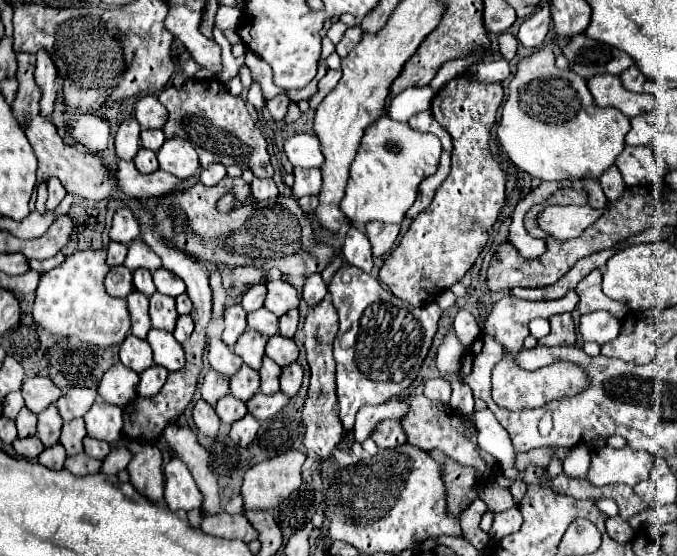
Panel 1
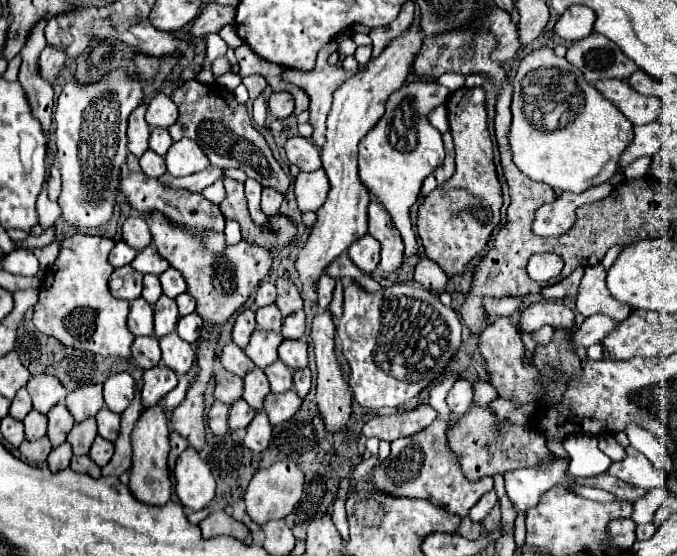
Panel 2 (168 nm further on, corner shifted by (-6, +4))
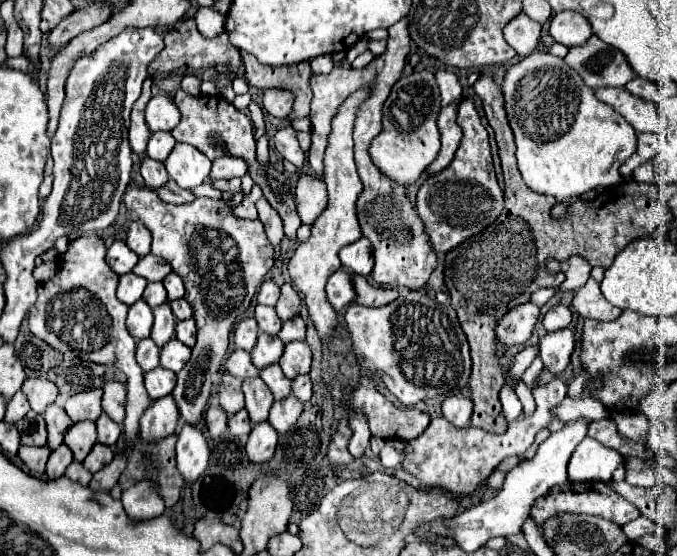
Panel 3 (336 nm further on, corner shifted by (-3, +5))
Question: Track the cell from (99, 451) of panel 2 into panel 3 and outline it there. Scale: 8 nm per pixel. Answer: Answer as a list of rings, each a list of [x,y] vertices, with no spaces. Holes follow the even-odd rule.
[[[96,444],[96,446],[92,448],[92,452],[84,458],[82,464],[94,474],[94,472],[102,470],[106,464],[110,464],[112,458],[114,458],[114,450],[112,450],[112,448],[108,448],[108,446],[104,446],[104,444]]]

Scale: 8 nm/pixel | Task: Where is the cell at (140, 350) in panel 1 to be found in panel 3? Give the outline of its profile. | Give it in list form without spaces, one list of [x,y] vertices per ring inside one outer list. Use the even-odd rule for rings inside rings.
[[[144,338],[138,342],[138,350],[136,350],[136,360],[140,364],[140,368],[144,372],[150,372],[154,370],[160,362],[160,348],[150,340],[150,338]]]

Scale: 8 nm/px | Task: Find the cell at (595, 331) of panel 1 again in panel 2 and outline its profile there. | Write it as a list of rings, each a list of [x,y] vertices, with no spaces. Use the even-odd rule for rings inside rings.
[[[601,315],[587,317],[583,321],[583,325],[575,331],[573,343],[583,345],[583,347],[591,347],[595,343],[601,343],[609,333],[613,333],[613,329],[617,329],[617,321],[613,321],[609,317],[601,317]]]

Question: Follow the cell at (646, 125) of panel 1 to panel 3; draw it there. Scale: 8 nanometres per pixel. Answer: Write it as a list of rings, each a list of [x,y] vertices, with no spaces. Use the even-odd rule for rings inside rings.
[[[638,134],[638,150],[620,166],[620,176],[630,178],[632,172],[640,164],[648,162],[654,156],[656,148],[658,148],[658,136],[656,134]]]

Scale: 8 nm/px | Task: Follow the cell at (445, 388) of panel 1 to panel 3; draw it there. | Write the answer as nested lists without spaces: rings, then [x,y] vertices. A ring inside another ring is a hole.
[[[454,394],[448,396],[442,402],[442,414],[444,418],[456,426],[456,428],[466,428],[470,426],[470,416],[472,416],[472,400],[464,394]]]

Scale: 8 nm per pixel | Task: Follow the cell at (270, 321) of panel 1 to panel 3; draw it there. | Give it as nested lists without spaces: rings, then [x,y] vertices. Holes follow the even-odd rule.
[[[256,306],[256,322],[258,322],[258,328],[270,336],[278,334],[280,328],[282,328],[282,320],[278,318],[276,310],[272,306]]]

